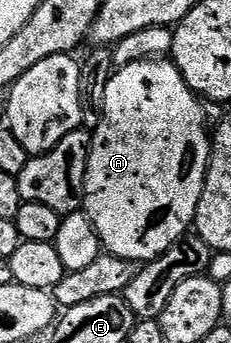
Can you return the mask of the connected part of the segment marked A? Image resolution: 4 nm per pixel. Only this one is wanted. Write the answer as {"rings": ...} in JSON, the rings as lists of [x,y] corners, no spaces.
{"rings":[[[169,59],[132,62],[117,69],[107,82],[101,120],[92,132],[84,178],[82,208],[109,255],[149,262],[164,255],[191,231],[206,185],[212,136],[202,113],[202,100],[184,82]]]}

